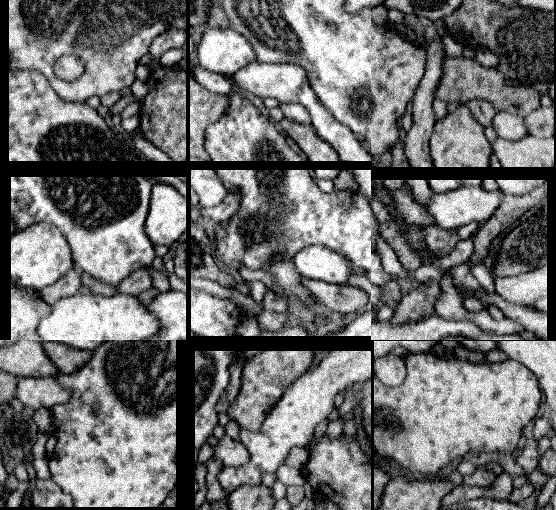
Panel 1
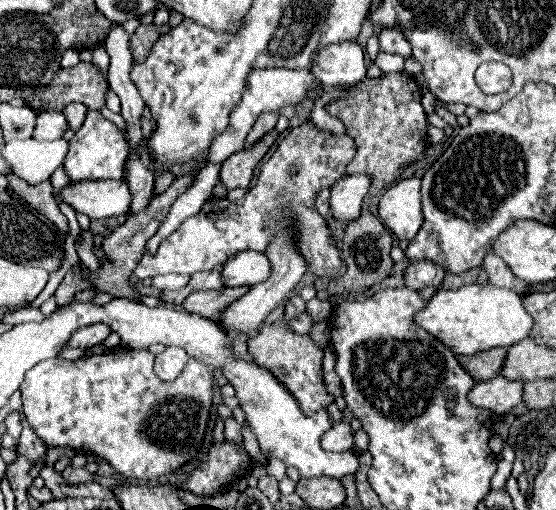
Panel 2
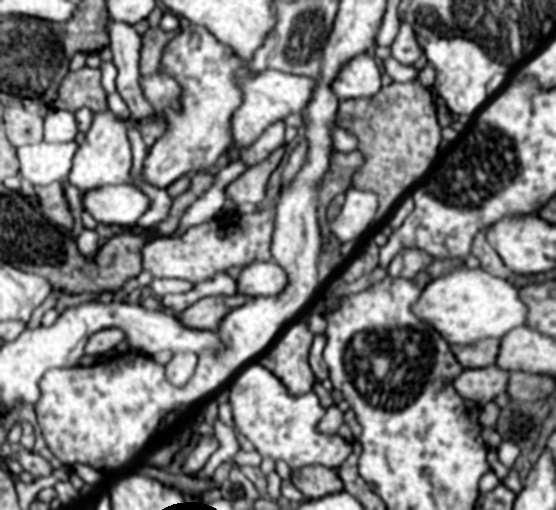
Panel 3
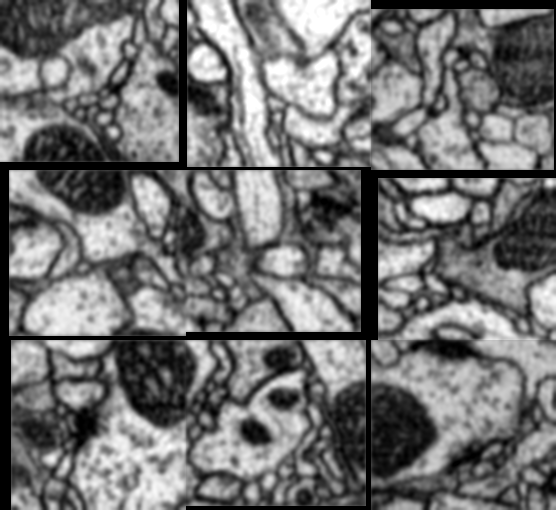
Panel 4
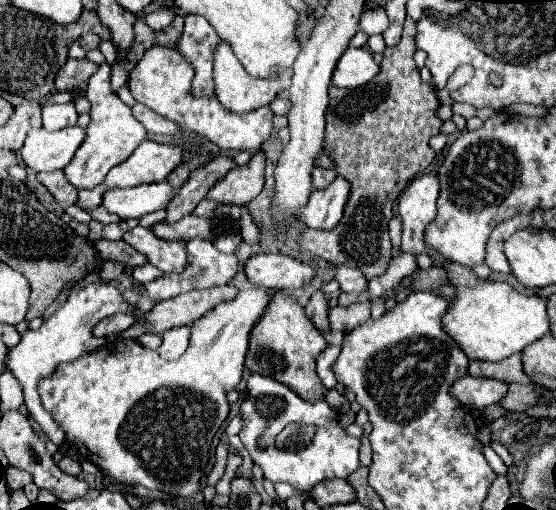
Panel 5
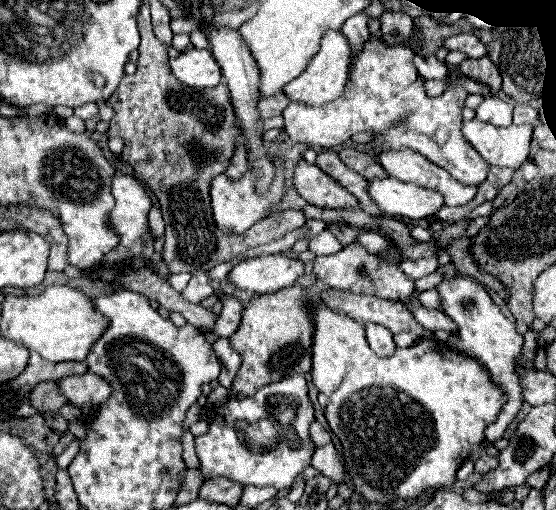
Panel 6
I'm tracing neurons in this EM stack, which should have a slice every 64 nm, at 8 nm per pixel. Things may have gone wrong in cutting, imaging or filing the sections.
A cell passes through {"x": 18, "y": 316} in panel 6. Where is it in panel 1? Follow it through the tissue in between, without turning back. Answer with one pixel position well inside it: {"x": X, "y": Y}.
{"x": 105, "y": 328}

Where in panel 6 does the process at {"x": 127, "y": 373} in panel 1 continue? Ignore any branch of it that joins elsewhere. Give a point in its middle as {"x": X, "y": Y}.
{"x": 130, "y": 464}

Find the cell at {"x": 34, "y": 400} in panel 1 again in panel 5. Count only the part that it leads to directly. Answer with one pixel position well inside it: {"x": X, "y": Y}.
{"x": 476, "y": 393}

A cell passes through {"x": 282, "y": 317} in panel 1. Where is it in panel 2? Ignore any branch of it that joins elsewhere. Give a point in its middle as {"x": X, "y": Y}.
{"x": 303, "y": 325}

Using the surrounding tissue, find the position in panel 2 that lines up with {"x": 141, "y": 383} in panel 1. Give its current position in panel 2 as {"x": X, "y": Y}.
{"x": 404, "y": 387}

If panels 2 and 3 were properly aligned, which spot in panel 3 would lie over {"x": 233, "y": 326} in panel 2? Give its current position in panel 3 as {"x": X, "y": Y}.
{"x": 243, "y": 337}

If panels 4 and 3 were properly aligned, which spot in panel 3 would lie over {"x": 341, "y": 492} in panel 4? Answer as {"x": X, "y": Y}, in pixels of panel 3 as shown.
{"x": 194, "y": 482}

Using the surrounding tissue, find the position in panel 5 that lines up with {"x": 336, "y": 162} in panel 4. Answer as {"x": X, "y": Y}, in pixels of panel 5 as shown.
{"x": 221, "y": 166}

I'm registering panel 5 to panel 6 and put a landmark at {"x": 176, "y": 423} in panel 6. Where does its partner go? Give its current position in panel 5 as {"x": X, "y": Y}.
{"x": 379, "y": 423}

